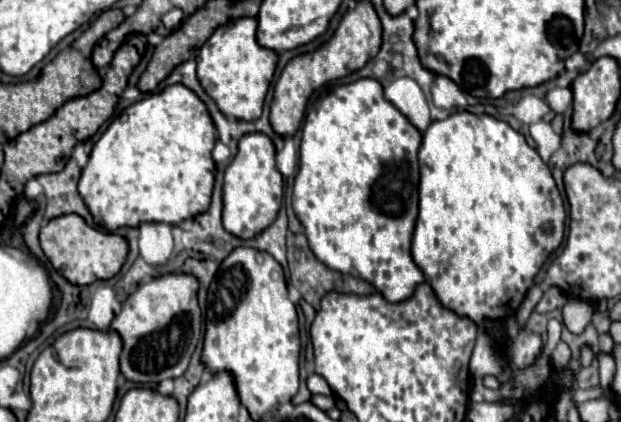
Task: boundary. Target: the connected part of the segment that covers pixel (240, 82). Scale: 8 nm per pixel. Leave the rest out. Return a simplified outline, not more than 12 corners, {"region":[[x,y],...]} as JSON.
{"region":[[256,18],[220,26],[198,80],[228,118],[256,120],[278,54]]}

